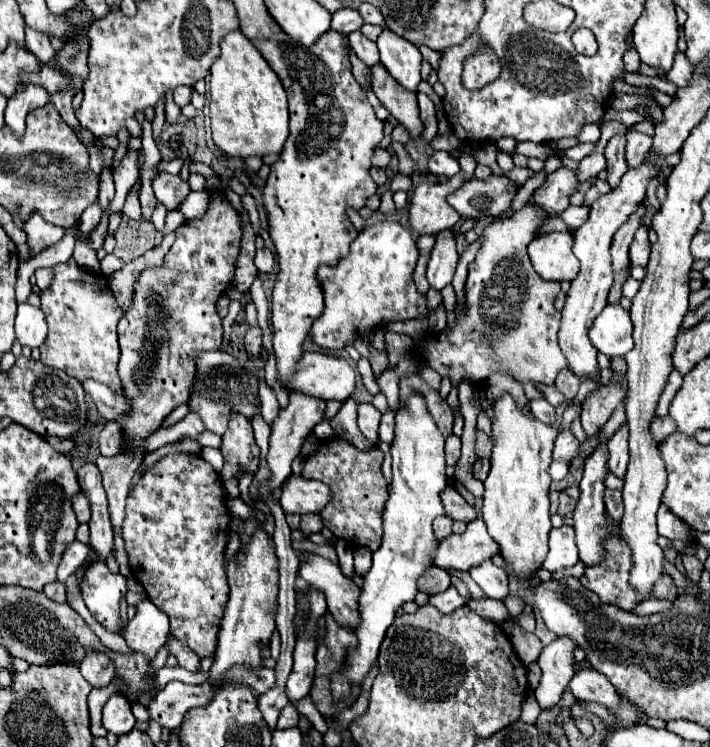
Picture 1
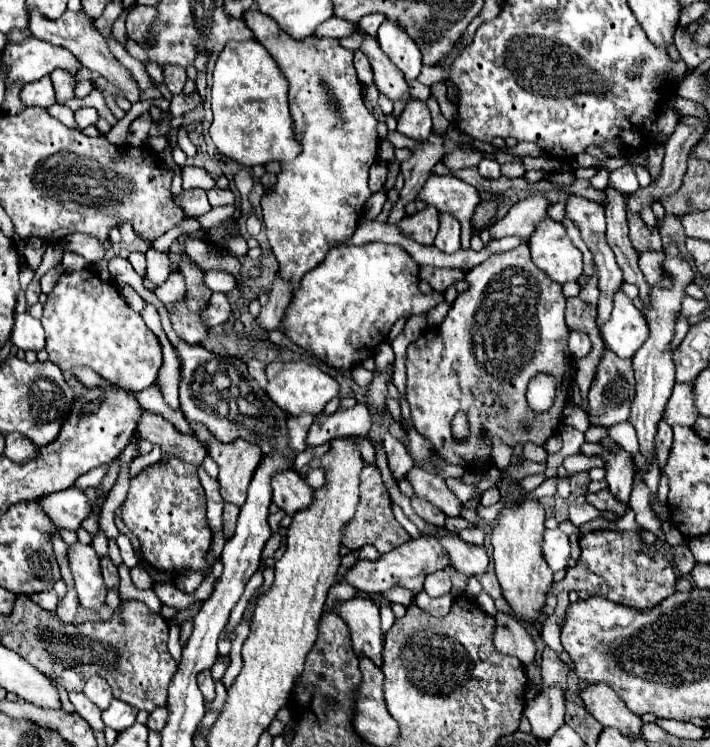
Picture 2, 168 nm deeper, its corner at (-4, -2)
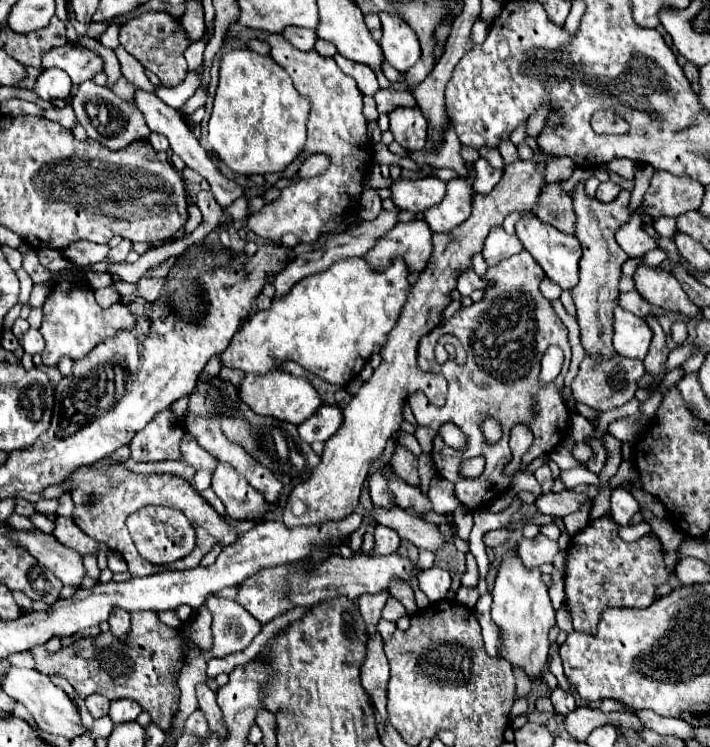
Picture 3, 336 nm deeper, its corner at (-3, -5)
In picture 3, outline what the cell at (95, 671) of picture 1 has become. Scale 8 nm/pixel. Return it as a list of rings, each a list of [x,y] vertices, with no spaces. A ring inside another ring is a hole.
[[[89,695],[89,697],[85,699],[85,705],[87,705],[89,713],[93,715],[93,719],[105,717],[107,711],[109,711],[109,699],[105,699],[103,695]]]

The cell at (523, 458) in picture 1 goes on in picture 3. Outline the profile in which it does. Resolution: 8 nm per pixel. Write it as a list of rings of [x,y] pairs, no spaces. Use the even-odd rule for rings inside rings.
[[[517,553],[503,557],[499,567],[495,589],[493,589],[493,611],[491,617],[501,629],[501,657],[525,671],[529,679],[537,679],[549,659],[549,629],[555,625],[555,609],[551,607],[547,585],[541,581],[541,571],[525,571],[521,563],[517,563]]]

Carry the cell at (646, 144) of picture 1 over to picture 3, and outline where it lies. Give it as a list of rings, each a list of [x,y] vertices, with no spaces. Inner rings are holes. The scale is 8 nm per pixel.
[[[607,181],[607,183],[601,183],[599,185],[599,189],[597,189],[597,199],[599,201],[603,201],[603,203],[609,203],[609,201],[613,201],[615,197],[617,197],[617,193],[619,193],[621,189],[619,189],[619,185],[615,185],[615,183],[611,183],[611,181]]]

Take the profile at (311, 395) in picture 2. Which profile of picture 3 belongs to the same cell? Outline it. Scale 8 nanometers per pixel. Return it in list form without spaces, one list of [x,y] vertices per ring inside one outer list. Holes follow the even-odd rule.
[[[271,371],[267,375],[253,375],[247,373],[243,381],[239,383],[239,399],[251,407],[253,413],[263,417],[273,417],[279,421],[287,421],[293,425],[303,423],[313,415],[313,411],[321,405],[319,393],[313,389],[313,385],[301,377],[295,377],[285,371]]]

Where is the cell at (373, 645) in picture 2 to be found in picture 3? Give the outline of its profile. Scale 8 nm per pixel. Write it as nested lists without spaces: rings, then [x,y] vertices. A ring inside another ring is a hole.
[[[369,639],[367,657],[361,669],[361,685],[371,697],[381,719],[387,721],[387,681],[389,681],[389,663],[385,659],[383,641]]]

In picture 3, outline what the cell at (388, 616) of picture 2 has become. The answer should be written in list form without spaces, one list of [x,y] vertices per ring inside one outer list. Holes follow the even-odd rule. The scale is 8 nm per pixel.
[[[394,597],[388,598],[382,611],[382,618],[390,622],[396,622],[399,618],[406,615],[406,610]]]

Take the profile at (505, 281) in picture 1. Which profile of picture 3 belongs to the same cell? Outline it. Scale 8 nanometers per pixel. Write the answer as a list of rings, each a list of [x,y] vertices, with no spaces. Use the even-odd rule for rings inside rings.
[[[521,251],[505,259],[503,263],[487,271],[485,279],[495,279],[495,285],[485,289],[485,297],[479,303],[459,309],[443,325],[435,327],[429,335],[425,335],[419,343],[417,365],[421,367],[421,371],[445,375],[445,379],[449,381],[449,395],[443,407],[435,407],[429,405],[423,391],[415,391],[409,397],[409,407],[417,423],[433,429],[435,433],[439,433],[441,425],[445,423],[453,423],[465,433],[465,449],[453,449],[445,445],[441,437],[435,437],[431,457],[437,465],[437,473],[443,479],[455,483],[455,497],[459,499],[459,503],[473,511],[487,507],[495,495],[507,491],[511,485],[513,475],[507,475],[503,469],[511,461],[509,431],[513,429],[513,425],[527,425],[535,437],[533,445],[521,459],[519,471],[525,471],[535,457],[547,455],[555,445],[559,445],[567,437],[569,431],[569,409],[563,403],[557,389],[563,385],[563,377],[567,373],[571,359],[571,349],[567,343],[567,327],[561,323],[551,303],[539,291],[539,283],[543,277],[545,273],[527,251]],[[445,333],[451,333],[461,341],[467,353],[467,363],[463,367],[455,365],[455,361],[447,361],[445,365],[439,365],[435,361],[433,349],[437,345],[437,339]],[[549,345],[561,347],[565,353],[565,361],[561,373],[551,383],[543,385],[539,381],[541,357]],[[487,417],[493,417],[501,425],[503,437],[497,443],[489,443],[481,433],[481,423]],[[477,455],[485,457],[485,471],[477,479],[461,479],[461,461]]]

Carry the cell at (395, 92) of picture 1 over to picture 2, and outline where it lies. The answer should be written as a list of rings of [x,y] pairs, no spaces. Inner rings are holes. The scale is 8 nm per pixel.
[[[366,36],[366,40],[362,42],[360,50],[366,52],[366,56],[368,56],[370,64],[372,64],[374,84],[380,90],[380,94],[384,94],[392,102],[400,100],[400,102],[406,104],[410,100],[410,88],[408,88],[402,72],[398,68],[394,68],[390,58],[378,48],[376,38]]]

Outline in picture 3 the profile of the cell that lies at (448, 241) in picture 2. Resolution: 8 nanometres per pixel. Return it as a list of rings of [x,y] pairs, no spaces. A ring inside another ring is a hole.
[[[455,177],[447,181],[445,199],[439,205],[433,205],[429,207],[429,211],[425,211],[425,223],[435,233],[451,231],[471,215],[471,199],[473,199],[471,177],[467,179]]]

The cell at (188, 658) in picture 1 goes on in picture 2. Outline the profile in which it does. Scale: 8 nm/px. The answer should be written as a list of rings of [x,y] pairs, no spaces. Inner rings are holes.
[[[202,670],[196,674],[198,680],[198,688],[204,696],[210,696],[210,700],[214,700],[214,680],[210,676],[210,670]]]

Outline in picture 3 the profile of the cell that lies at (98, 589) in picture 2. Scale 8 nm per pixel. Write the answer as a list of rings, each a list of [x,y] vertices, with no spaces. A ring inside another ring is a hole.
[[[13,529],[9,531],[9,537],[17,547],[29,551],[43,567],[47,567],[53,575],[57,575],[65,585],[79,589],[85,577],[83,557],[79,553],[63,547],[53,535],[43,533],[39,529],[35,531]]]

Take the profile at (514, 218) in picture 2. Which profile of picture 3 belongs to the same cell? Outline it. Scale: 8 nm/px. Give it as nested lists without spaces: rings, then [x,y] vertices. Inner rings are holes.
[[[493,227],[493,231],[489,233],[489,237],[485,239],[485,249],[483,249],[483,259],[489,267],[495,267],[497,263],[501,263],[503,259],[519,253],[521,241],[517,239],[517,235],[507,235],[503,231],[503,227]]]

